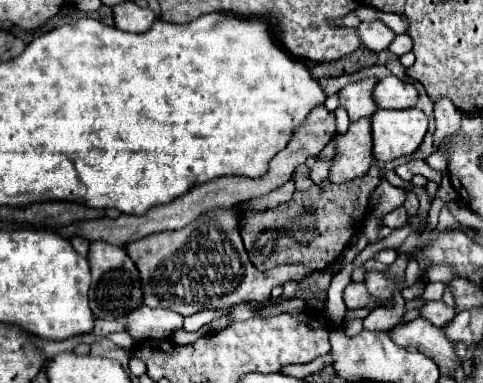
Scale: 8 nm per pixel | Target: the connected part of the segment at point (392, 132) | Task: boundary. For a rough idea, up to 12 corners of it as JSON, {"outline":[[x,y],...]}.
{"outline":[[377,109],[373,157],[411,155],[427,133],[421,109]]}

